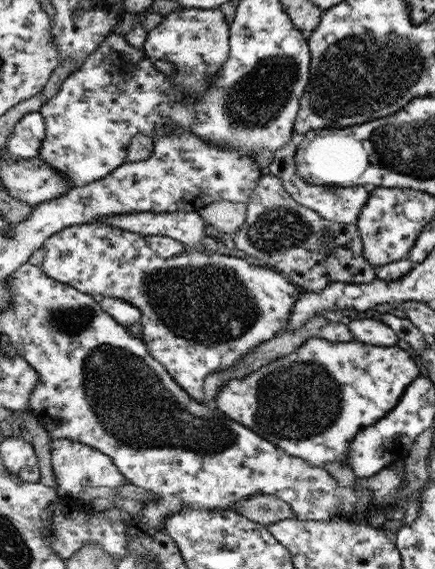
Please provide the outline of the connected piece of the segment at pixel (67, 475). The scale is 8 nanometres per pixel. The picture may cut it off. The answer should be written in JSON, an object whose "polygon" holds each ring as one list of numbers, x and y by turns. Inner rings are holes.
{"polygon":[[51,439,51,465,54,468,57,494,77,499,87,486,124,486,125,475,118,470,110,455,88,443,78,442,76,439]]}

